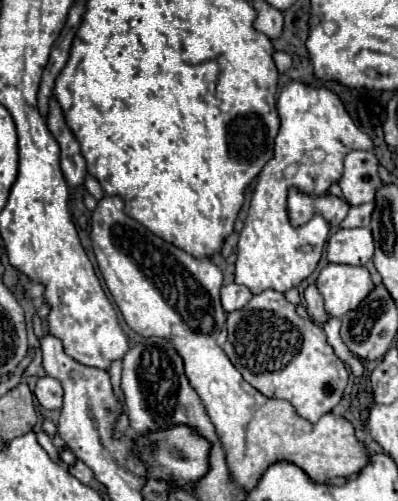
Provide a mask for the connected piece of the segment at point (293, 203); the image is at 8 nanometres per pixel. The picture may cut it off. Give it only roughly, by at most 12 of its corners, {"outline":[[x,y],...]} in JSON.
{"outline":[[288,189],[292,227],[314,215],[338,227],[348,203],[332,193],[308,195]]}

